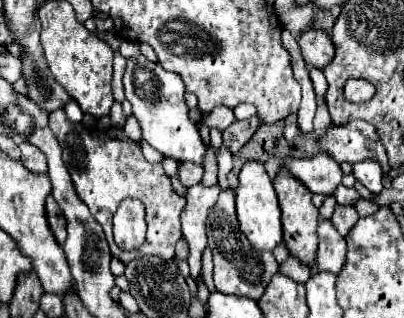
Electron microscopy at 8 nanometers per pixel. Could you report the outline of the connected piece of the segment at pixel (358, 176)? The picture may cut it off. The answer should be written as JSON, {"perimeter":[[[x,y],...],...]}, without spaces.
{"perimeter":[[[365,160],[359,164],[353,164],[353,176],[371,194],[379,194],[383,190],[383,172],[379,168],[379,162],[375,162],[375,160]]]}

